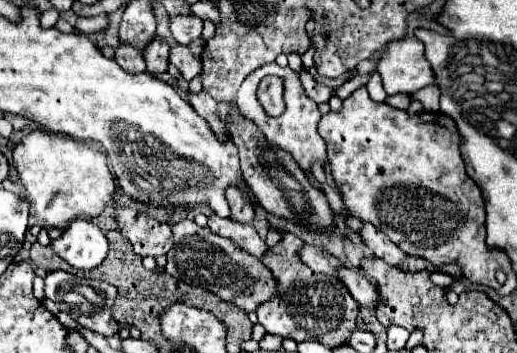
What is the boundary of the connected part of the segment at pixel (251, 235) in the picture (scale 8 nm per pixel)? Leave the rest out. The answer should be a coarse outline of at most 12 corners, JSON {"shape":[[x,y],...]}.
{"shape":[[212,214],[208,228],[260,258],[264,240],[254,226]]}

